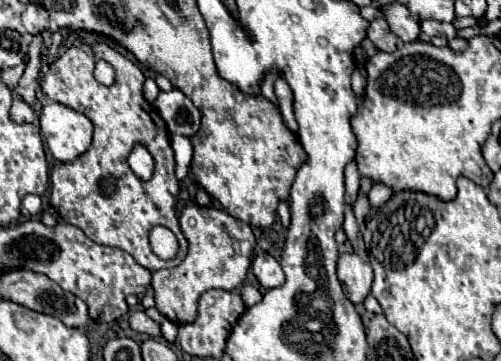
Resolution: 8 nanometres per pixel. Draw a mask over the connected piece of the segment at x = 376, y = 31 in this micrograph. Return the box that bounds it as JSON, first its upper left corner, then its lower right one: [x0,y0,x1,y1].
[367,17,397,53]

